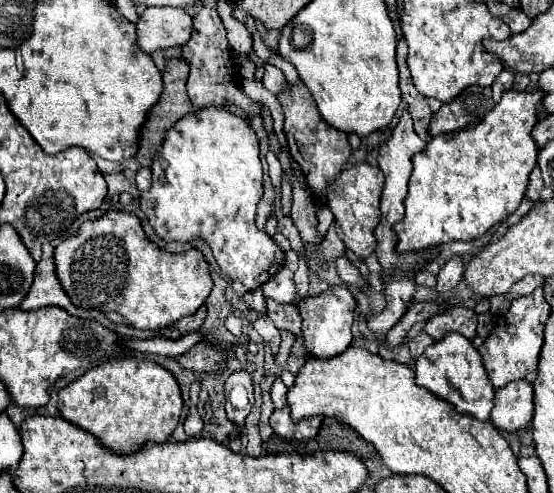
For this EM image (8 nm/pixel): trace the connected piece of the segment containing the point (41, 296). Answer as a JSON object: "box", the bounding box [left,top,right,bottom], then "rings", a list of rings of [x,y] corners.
{"box":[20,243,78,315],"rings":[[[44,243],[42,247],[42,259],[36,265],[32,289],[26,295],[26,299],[20,303],[20,309],[32,311],[44,305],[56,305],[56,307],[66,309],[70,315],[78,315],[78,309],[70,303],[66,291],[60,287],[60,281],[56,279],[54,247],[50,243]]]}

